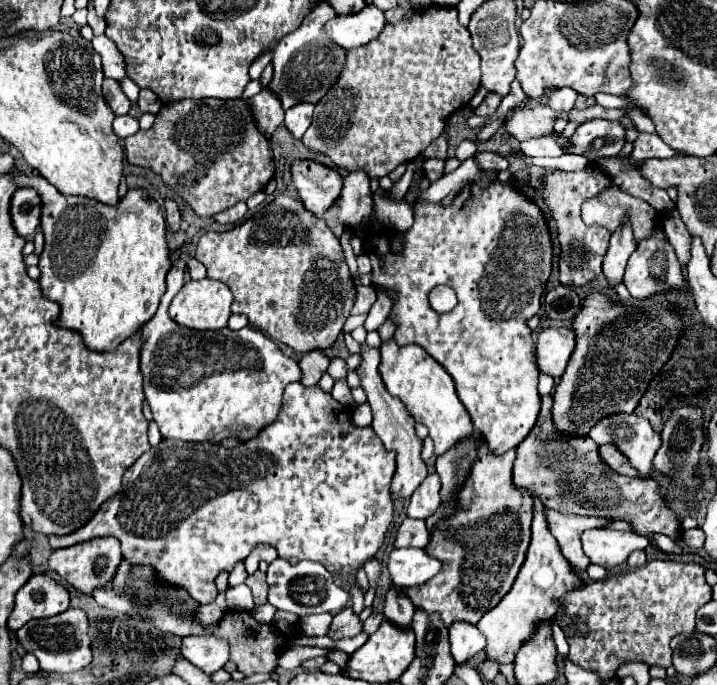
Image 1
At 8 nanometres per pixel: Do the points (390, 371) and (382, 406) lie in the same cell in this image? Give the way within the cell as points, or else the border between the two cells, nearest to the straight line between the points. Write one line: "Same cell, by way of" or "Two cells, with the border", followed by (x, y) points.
Two cells, with the border (379, 350), (381, 356), (379, 373), (387, 391), (393, 397), (397, 397), (397, 399), (403, 402), (409, 415), (413, 417), (416, 423)

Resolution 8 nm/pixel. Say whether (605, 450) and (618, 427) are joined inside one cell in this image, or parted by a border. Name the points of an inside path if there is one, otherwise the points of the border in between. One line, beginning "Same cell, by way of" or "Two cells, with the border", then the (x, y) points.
Two cells, with the border (600, 446), (604, 444), (615, 445), (629, 459), (632, 468), (637, 469), (640, 477)

